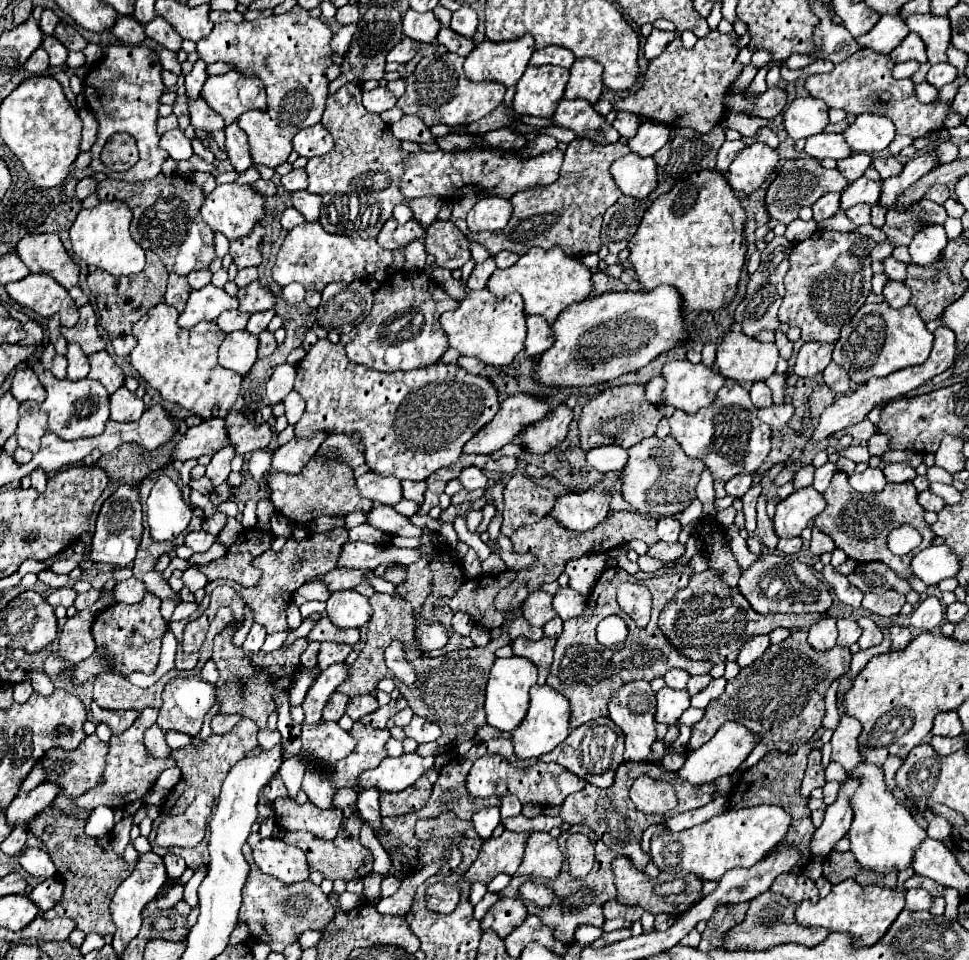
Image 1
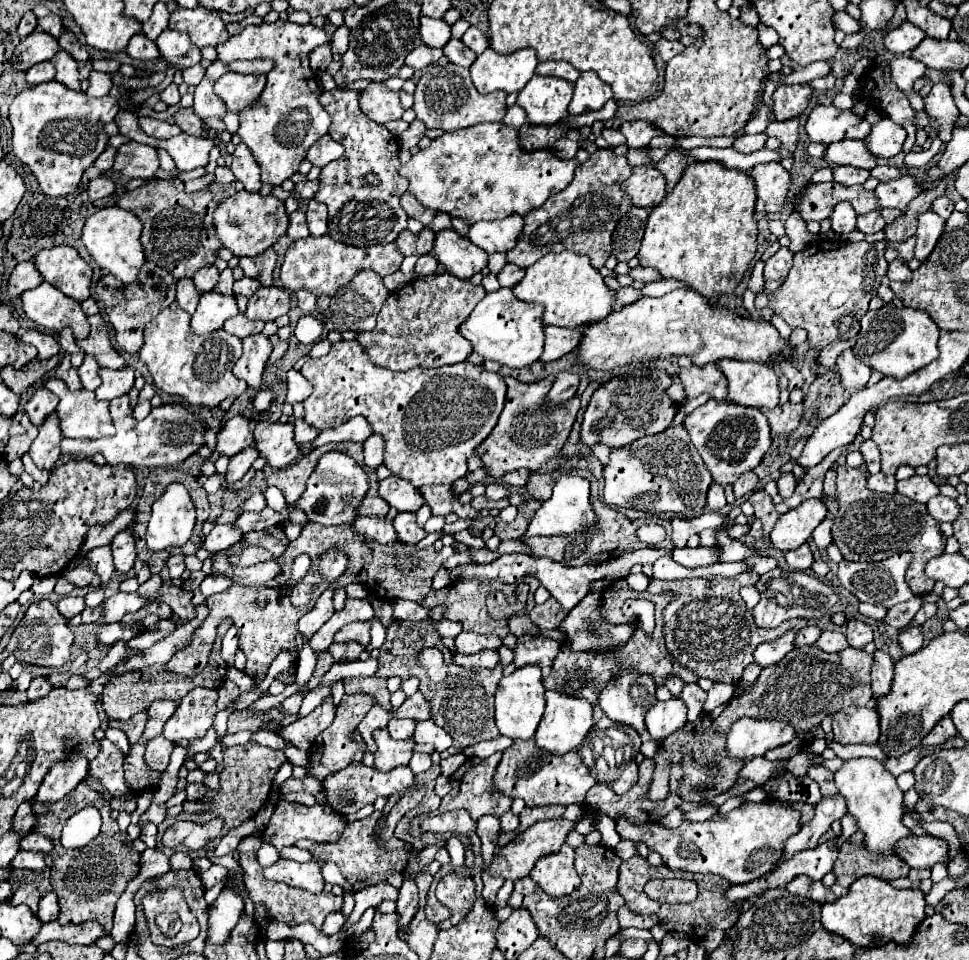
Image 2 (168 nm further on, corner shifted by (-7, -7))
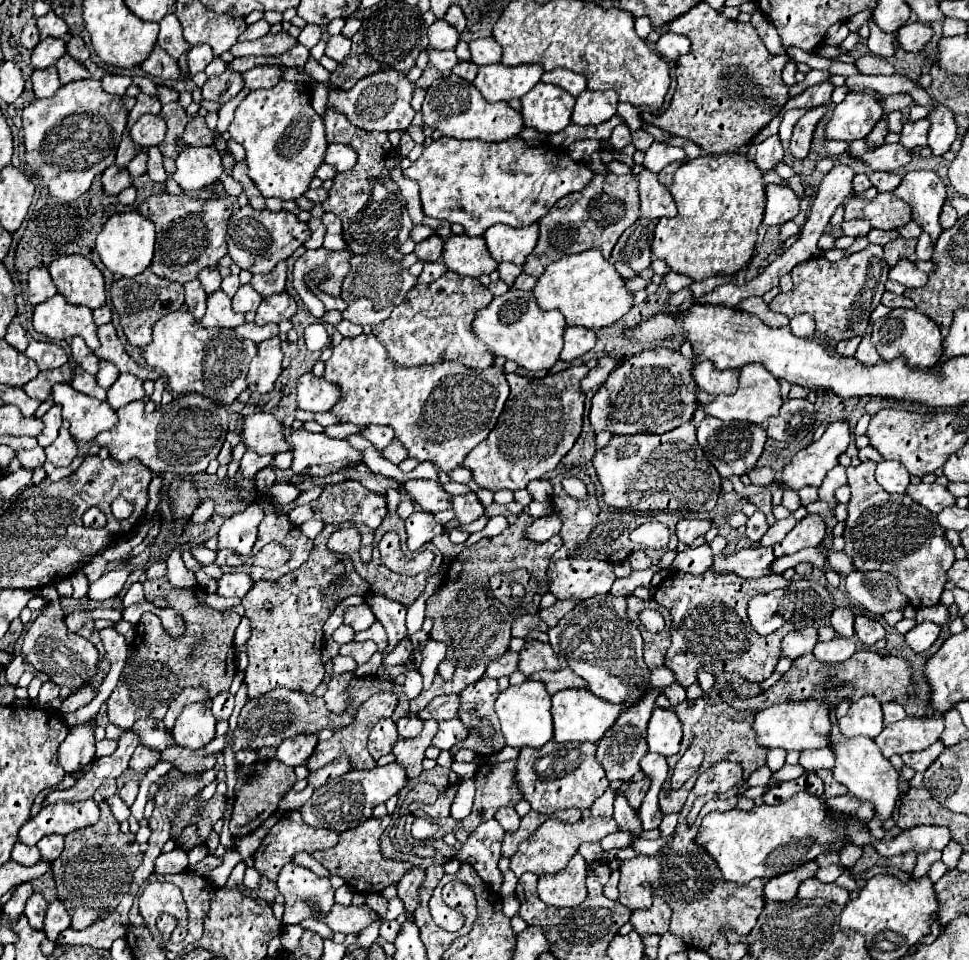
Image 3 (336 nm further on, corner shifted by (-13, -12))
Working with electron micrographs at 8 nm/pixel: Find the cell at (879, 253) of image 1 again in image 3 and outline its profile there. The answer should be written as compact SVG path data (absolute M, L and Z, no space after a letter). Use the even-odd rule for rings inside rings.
M922 232L918 238L916 256L918 256L918 260L930 260L932 258L932 242L930 242L930 236L926 232Z

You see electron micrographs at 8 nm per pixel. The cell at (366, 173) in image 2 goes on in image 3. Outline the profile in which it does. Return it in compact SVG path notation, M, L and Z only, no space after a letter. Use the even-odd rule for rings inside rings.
M326 106L324 112L326 138L328 142L340 142L352 146L358 154L358 162L352 170L338 172L334 176L334 186L328 192L322 208L326 212L334 212L342 220L344 242L352 254L368 254L368 252L386 252L390 246L396 246L402 254L410 254L414 250L412 240L412 220L406 214L406 200L402 198L396 182L390 176L390 170L398 166L398 160L390 156L382 144L388 144L386 132L366 132L362 128L354 128L354 124L346 118L346 114L338 114L332 106Z

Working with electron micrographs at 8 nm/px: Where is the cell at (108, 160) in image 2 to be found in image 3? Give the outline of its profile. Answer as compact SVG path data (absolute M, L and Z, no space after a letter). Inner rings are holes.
M124 134L124 136L122 136L122 142L120 142L120 146L118 146L118 154L116 154L114 164L116 164L118 168L126 168L128 162L136 156L138 150L146 150L146 148L138 146L136 142L132 142L132 138L130 138L128 134Z

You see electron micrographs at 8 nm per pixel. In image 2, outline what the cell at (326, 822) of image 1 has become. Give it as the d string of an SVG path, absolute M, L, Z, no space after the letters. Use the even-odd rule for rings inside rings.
M280 801L276 805L272 817L270 817L266 831L262 831L260 837L262 837L264 843L270 843L280 851L282 847L294 845L298 839L312 839L312 841L318 841L318 843L334 843L334 841L340 839L342 831L344 831L344 823L340 821L340 817L336 813L330 813L322 805L304 807L304 805L298 805L298 803Z

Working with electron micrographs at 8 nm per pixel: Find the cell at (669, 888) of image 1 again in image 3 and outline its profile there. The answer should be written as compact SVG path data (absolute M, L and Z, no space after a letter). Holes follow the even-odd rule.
M654 896L654 904L648 910L634 910L630 924L640 936L646 934L664 934L668 932L668 922L670 922L672 910L664 902L664 898Z

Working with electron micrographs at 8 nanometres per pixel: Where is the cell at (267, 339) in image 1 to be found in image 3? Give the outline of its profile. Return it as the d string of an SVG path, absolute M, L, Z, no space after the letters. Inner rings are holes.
M284 340L284 342L282 342L282 354L284 354L282 366L286 368L286 366L290 366L292 358L296 358L296 354L298 354L298 348L296 348L296 344L294 344L294 342L288 342L288 340Z

